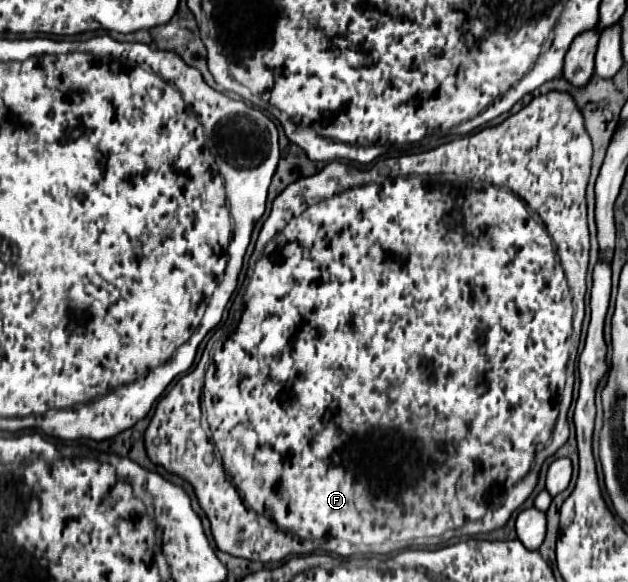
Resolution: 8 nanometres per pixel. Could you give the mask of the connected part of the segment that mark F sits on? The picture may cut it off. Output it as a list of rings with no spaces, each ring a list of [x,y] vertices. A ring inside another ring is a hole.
[[[550,91],[546,95],[534,97],[530,105],[522,107],[518,113],[510,115],[500,125],[480,129],[472,135],[464,135],[462,139],[454,139],[426,153],[380,159],[368,171],[360,171],[352,165],[332,161],[320,173],[298,179],[276,197],[248,263],[246,278],[250,281],[248,287],[240,290],[244,291],[246,288],[246,293],[239,292],[231,308],[232,312],[236,312],[242,306],[240,317],[234,319],[226,339],[220,339],[216,343],[212,363],[209,347],[214,345],[217,338],[213,336],[208,342],[200,360],[204,373],[200,373],[200,367],[194,369],[192,375],[182,377],[174,385],[168,397],[160,399],[144,433],[144,445],[150,461],[154,465],[162,465],[166,471],[182,477],[194,487],[198,503],[212,525],[212,537],[220,551],[262,563],[282,561],[290,553],[310,553],[316,549],[336,551],[338,555],[348,557],[352,553],[362,553],[362,545],[384,545],[384,553],[392,553],[406,549],[412,539],[420,537],[424,537],[420,539],[420,543],[424,545],[438,545],[452,537],[488,533],[506,525],[514,509],[518,509],[528,499],[536,485],[536,481],[522,483],[520,479],[530,471],[530,465],[544,463],[547,457],[554,455],[570,435],[567,413],[572,403],[575,382],[571,366],[572,362],[578,359],[589,265],[586,183],[590,177],[590,165],[592,143],[586,133],[580,109],[576,107],[572,95]],[[436,181],[458,181],[462,185],[462,189],[458,191],[462,193],[436,193]],[[526,205],[540,215],[544,229],[526,227]],[[200,395],[203,398],[202,405],[207,411],[212,437],[208,437],[208,433],[200,425]],[[214,449],[218,449],[222,463],[214,463]],[[516,483],[524,487],[520,491],[522,495],[506,495],[506,491]]]

